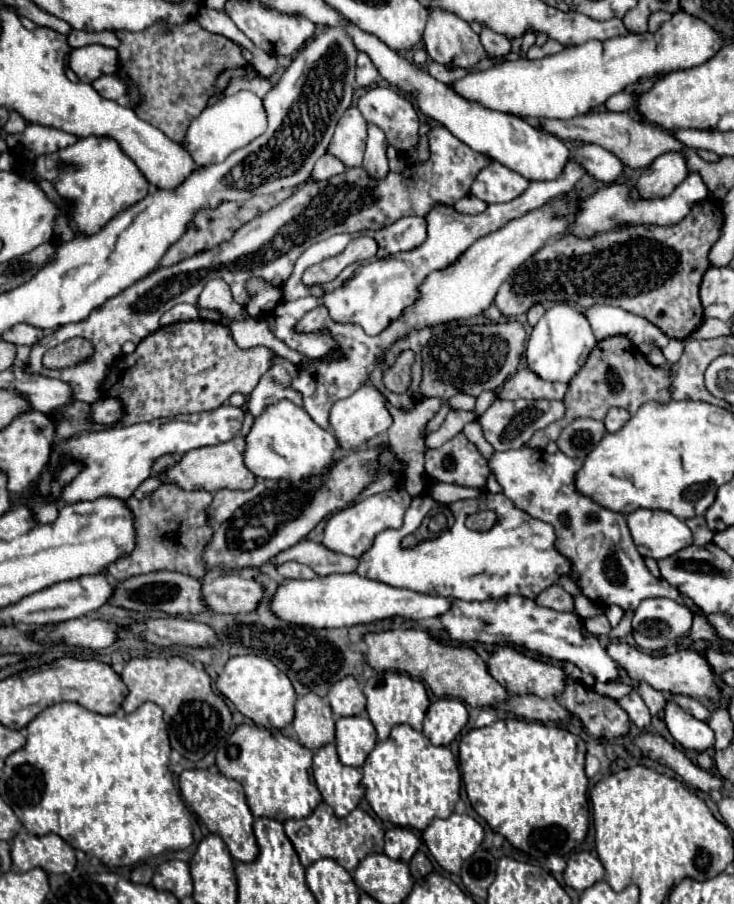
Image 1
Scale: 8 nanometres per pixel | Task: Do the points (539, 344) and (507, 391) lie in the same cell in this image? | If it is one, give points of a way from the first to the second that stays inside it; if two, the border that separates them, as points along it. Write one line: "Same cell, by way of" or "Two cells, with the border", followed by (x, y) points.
Two cells, with the border (528, 367), (529, 370), (531, 370), (531, 372), (534, 372), (537, 376), (539, 376), (539, 378), (542, 378), (547, 382), (568, 383)

